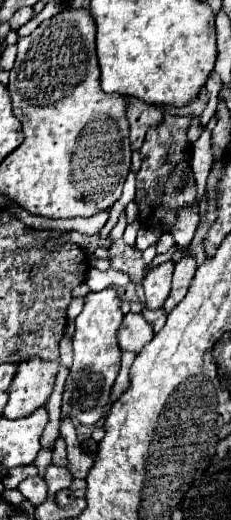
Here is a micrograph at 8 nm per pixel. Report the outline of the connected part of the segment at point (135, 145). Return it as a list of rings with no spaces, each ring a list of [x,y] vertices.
[[[126,97],[126,99],[128,99],[126,117],[130,123],[130,143],[132,143],[132,149],[140,149],[148,127],[158,125],[164,115],[156,105],[148,105],[136,97]]]

